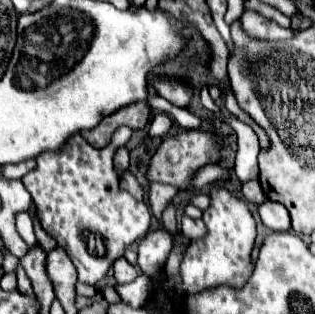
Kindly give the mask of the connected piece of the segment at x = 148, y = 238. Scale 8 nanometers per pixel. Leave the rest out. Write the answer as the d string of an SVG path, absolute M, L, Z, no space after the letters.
M153 230L153 232L147 232L145 238L141 240L141 250L137 250L139 258L139 268L151 276L153 272L157 272L161 266L165 266L165 260L169 256L173 248L173 242L171 242L171 236L165 232L165 230Z

